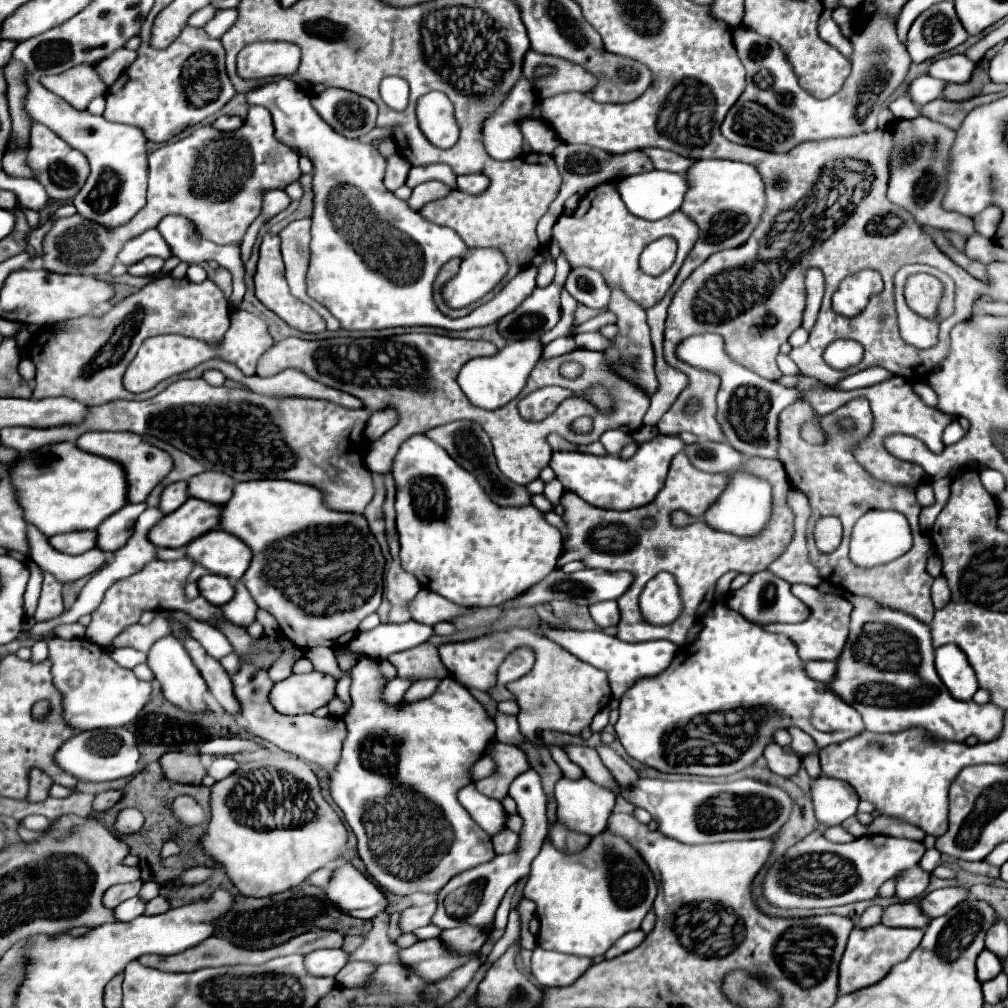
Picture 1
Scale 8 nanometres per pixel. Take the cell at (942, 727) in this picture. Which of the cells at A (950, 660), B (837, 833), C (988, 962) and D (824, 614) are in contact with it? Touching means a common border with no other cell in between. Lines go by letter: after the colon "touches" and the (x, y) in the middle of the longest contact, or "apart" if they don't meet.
A: touches (944, 683)
B: apart
C: apart
D: touches (848, 627)

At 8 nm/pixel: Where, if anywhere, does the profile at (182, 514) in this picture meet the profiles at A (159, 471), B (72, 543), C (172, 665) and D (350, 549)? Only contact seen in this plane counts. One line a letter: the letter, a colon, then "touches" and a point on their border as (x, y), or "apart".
A: apart
B: apart
C: apart
D: touches (218, 516)

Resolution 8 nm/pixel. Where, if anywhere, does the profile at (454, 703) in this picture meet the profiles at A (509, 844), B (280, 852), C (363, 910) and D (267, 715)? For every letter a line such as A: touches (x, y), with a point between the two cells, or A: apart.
A: touches (493, 846)
B: touches (339, 813)
C: touches (375, 882)
D: touches (342, 746)

